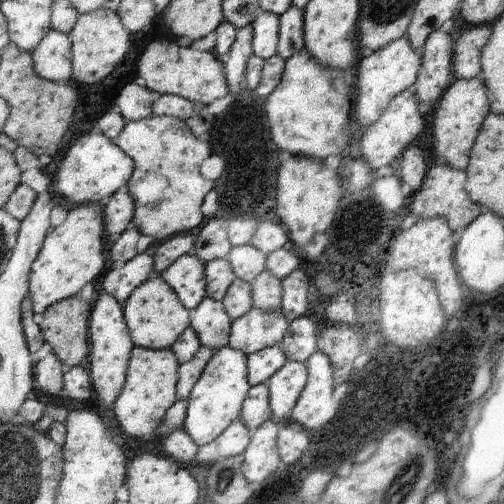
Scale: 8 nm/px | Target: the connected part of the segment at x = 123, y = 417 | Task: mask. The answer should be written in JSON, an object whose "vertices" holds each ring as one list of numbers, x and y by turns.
{"vertices":[[135,347,132,352,126,387,113,407,113,418,121,424,121,428,135,438,157,438,157,430,163,424,163,418,169,408,177,402,180,365,175,352,170,349,151,350]]}

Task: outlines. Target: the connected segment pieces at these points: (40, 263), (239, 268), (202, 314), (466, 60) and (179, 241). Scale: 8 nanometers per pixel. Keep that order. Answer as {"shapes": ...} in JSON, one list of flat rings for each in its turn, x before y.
{"shapes":[[[79,206,68,212,64,223,51,230,32,267,30,296,34,313,45,313,51,306,79,296,87,284,92,284,104,274,107,266,105,228,101,214,97,214,91,206]],[[251,244,232,246,226,260,240,280,252,283,267,269,267,256]],[[207,297,190,318,190,326,199,334,203,346,217,351,228,347,234,321,222,301]],[[492,25,470,26,454,43,454,74,472,80,482,76,482,53,492,34]],[[179,234,163,241,155,250,155,271,160,276,168,270,179,258,193,253,196,246,196,237,191,234]]]}

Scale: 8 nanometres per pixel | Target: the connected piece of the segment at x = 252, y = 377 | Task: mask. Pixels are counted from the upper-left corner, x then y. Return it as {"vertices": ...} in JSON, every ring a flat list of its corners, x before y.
{"vertices":[[271,346,248,356,248,376,251,387,268,381,288,362,287,354,281,346]]}

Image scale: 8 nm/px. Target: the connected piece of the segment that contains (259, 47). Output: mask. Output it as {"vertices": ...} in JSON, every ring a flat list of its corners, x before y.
{"vertices":[[262,10,253,24,253,47,256,56,270,60,279,53,280,17]]}

